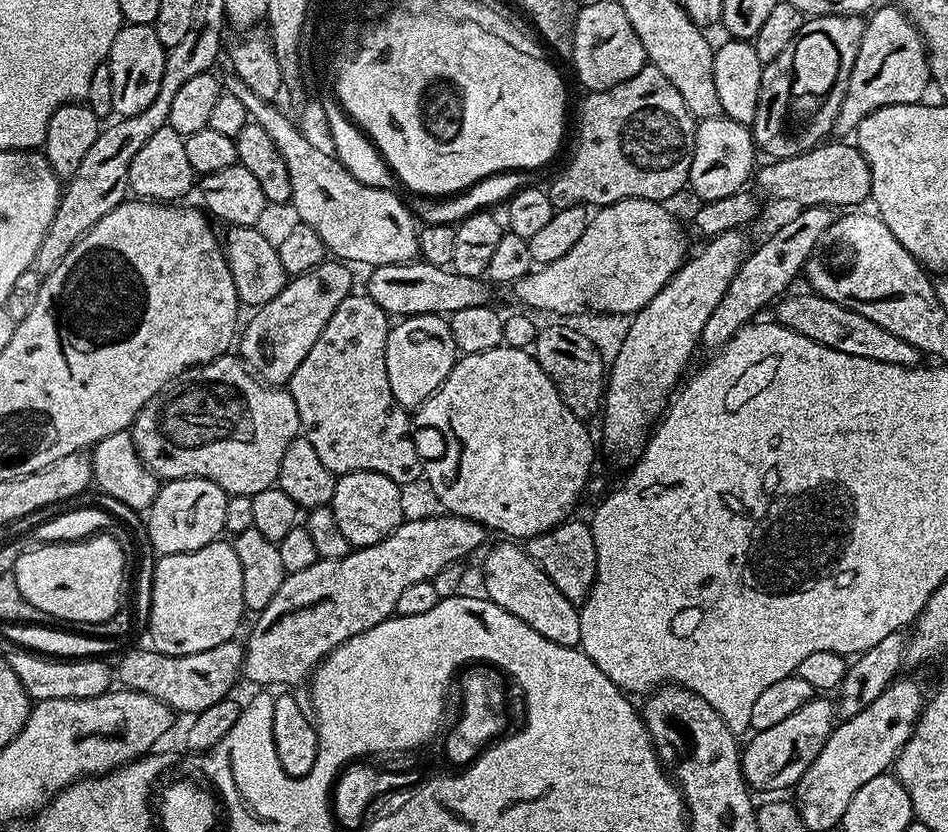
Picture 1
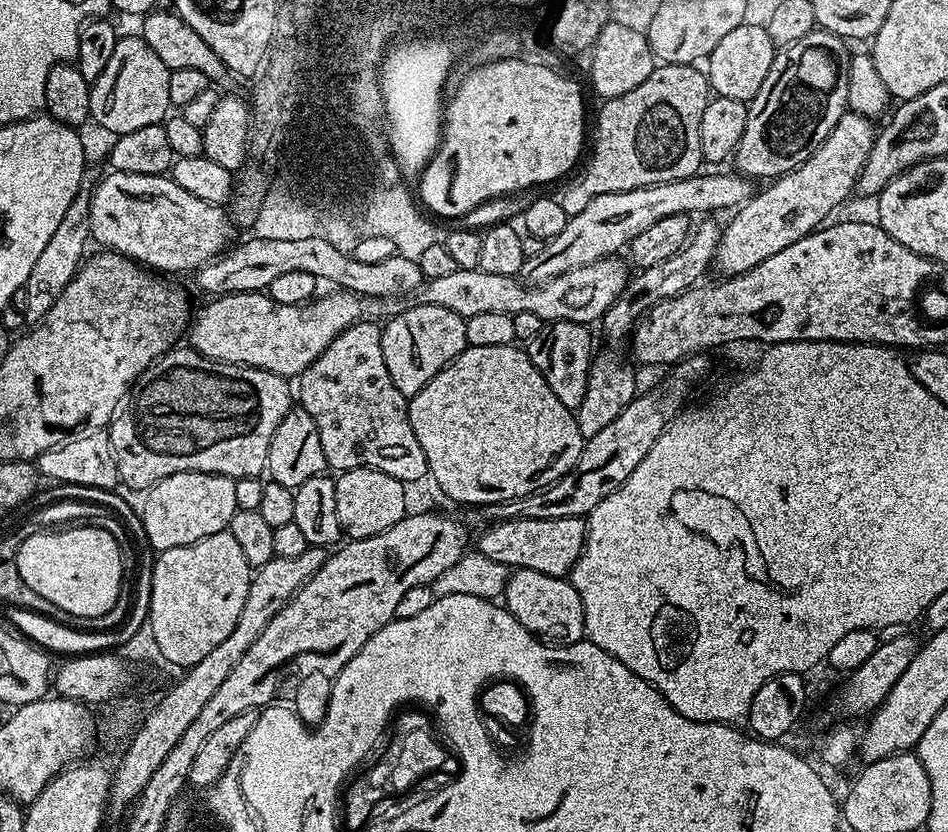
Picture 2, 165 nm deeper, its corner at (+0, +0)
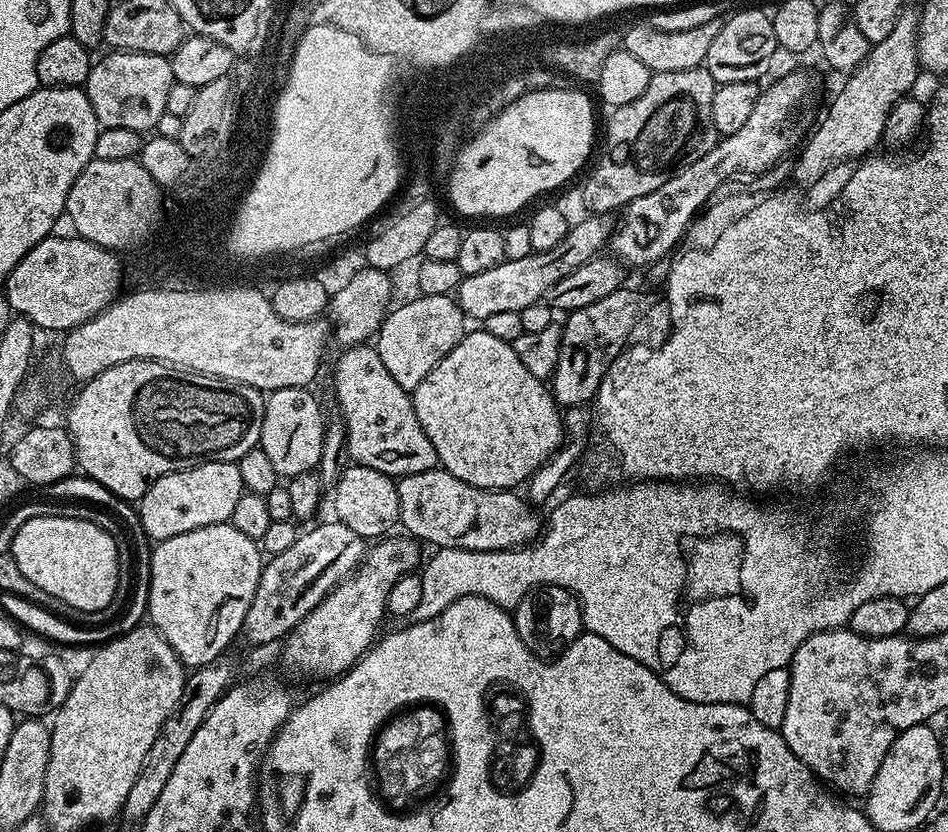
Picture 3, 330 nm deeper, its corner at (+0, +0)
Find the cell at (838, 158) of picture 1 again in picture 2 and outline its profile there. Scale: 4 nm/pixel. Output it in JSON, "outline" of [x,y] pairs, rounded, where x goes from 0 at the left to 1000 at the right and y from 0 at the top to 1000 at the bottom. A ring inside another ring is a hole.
{"outline":[[[751,204],[748,212],[735,209],[711,219],[677,224],[673,228],[631,233],[631,238],[627,238],[627,243],[622,243],[622,248],[618,248],[614,257],[605,257],[599,262],[593,281],[577,290],[568,305],[554,308],[547,335],[553,339],[579,337],[607,322],[649,309],[653,304],[650,302],[653,298],[654,302],[661,299],[662,292],[673,286],[677,276],[682,276],[688,268],[698,262],[707,262],[707,257],[755,257],[751,255],[767,256],[769,252],[782,250],[795,233],[794,218],[775,204],[759,206],[764,204]]]}

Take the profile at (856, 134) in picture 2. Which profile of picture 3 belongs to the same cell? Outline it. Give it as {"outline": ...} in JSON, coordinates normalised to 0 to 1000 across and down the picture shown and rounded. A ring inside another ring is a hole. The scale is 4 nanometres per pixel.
{"outline":[[[950,8],[943,36],[939,36],[939,42],[930,46],[930,50],[917,56],[915,70],[891,95],[895,97],[879,118],[873,136],[870,139],[868,136],[855,155],[850,172],[843,179],[844,194],[840,192],[838,197],[840,216],[852,221],[855,216],[863,215],[877,200],[878,192],[906,194],[923,179],[920,177],[924,172],[929,172],[939,132],[950,117],[963,109],[966,90],[972,90],[973,87],[966,64],[966,37],[969,34],[969,13],[965,8]]]}

